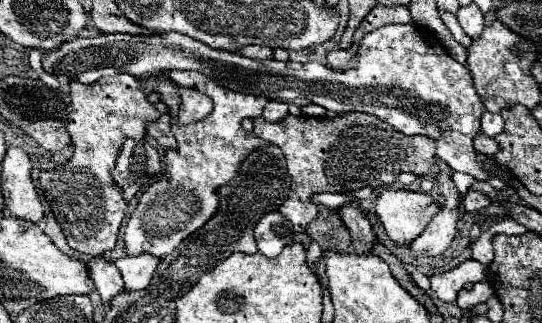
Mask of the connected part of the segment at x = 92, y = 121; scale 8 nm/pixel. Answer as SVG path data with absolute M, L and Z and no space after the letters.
M127 73L71 89L71 103L73 111L67 121L67 131L71 135L73 157L61 167L43 171L39 183L69 247L89 257L101 257L115 247L119 225L129 209L119 185L111 177L115 159L125 139L145 139L147 123L159 119L161 113L147 101L137 79Z

